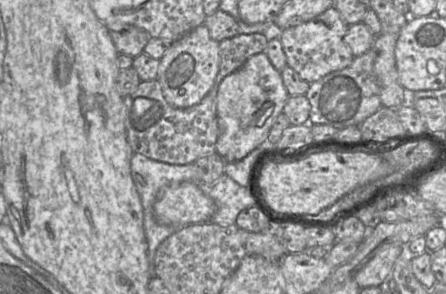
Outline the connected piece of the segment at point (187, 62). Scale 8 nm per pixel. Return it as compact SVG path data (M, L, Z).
M203 24L172 42L159 60L157 80L167 103L177 109L186 109L198 104L213 87L219 72L219 43L210 37Z

